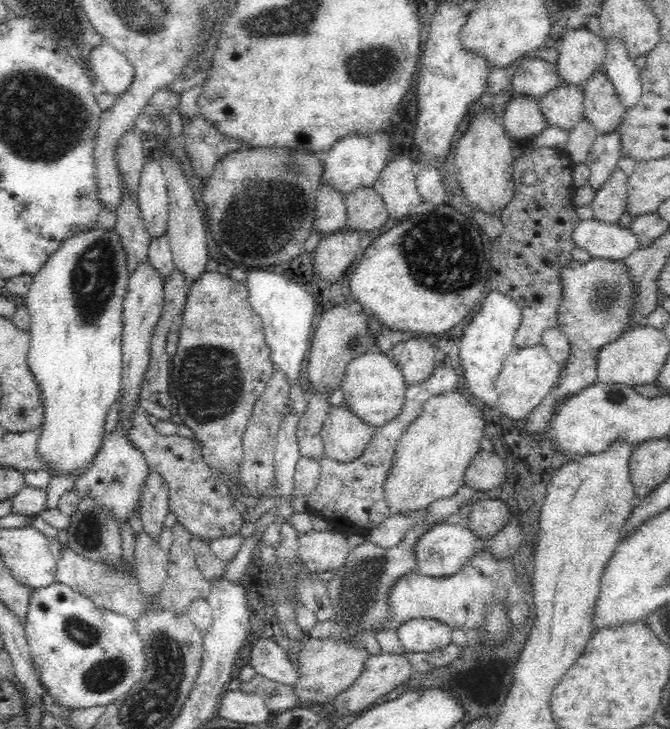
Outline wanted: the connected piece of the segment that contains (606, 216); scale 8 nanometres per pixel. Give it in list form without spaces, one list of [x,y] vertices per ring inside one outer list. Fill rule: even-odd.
[[[621,154],[612,176],[600,186],[591,202],[594,217],[608,223],[618,221],[627,208],[627,182],[635,172],[639,160],[628,154]]]

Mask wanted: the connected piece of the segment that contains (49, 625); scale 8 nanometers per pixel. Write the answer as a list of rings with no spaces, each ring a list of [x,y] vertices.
[[[60,582],[32,590],[24,627],[38,678],[41,675],[40,682],[49,688],[58,708],[64,706],[76,710],[100,704],[108,706],[128,694],[148,670],[145,643],[137,632],[135,622],[122,614],[97,608],[86,596]]]

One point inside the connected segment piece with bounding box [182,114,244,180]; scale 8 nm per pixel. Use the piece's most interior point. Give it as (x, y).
(206, 146)

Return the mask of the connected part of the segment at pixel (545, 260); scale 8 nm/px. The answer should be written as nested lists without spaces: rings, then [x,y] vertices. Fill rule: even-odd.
[[[540,148],[530,155],[516,159],[513,165],[514,190],[512,198],[499,210],[498,215],[503,222],[504,232],[491,242],[489,256],[490,288],[500,290],[522,307],[522,320],[514,340],[518,348],[541,344],[542,336],[550,328],[559,328],[558,309],[562,300],[562,289],[559,285],[558,271],[562,265],[568,264],[572,258],[572,250],[577,247],[573,240],[573,230],[580,222],[573,204],[576,186],[573,181],[573,168],[576,164],[567,156],[563,149]],[[533,171],[537,180],[532,185],[522,181],[524,172]]]

